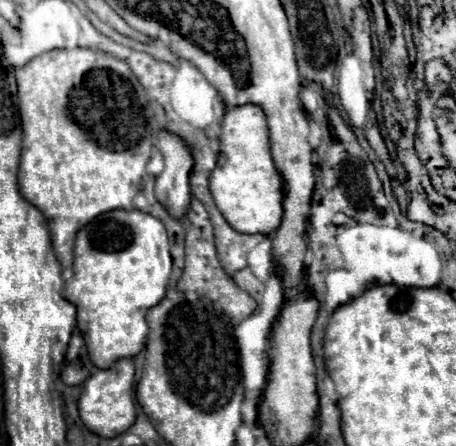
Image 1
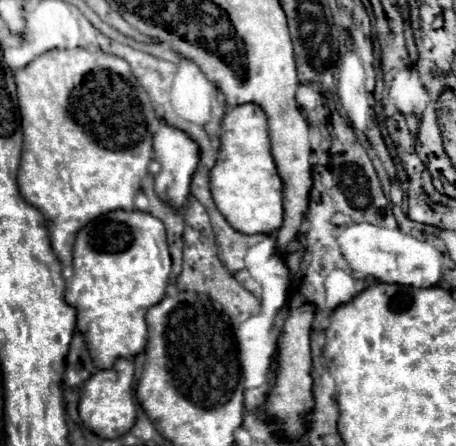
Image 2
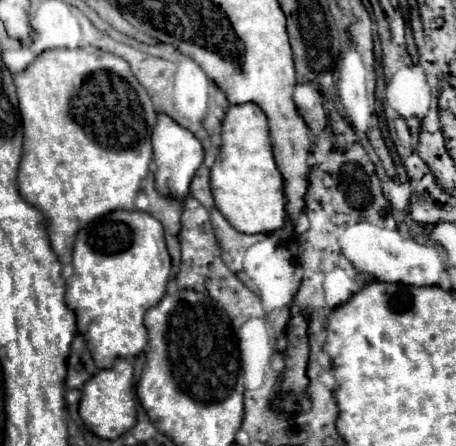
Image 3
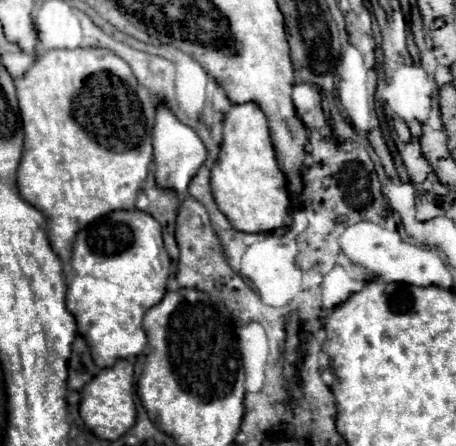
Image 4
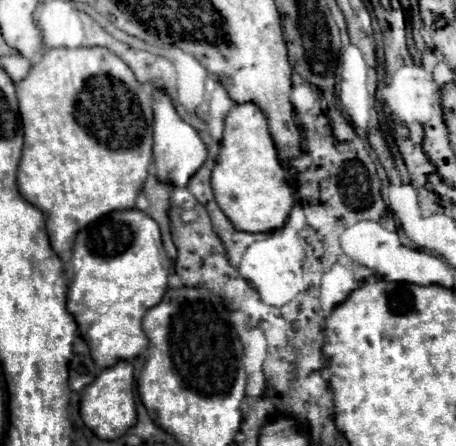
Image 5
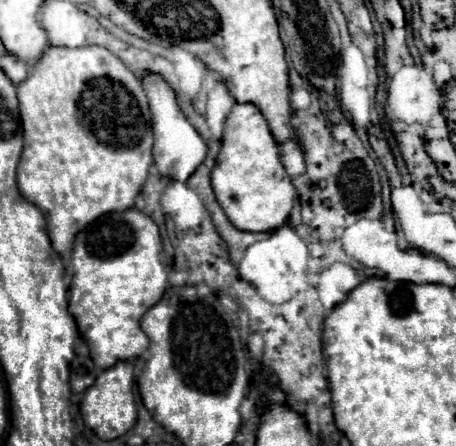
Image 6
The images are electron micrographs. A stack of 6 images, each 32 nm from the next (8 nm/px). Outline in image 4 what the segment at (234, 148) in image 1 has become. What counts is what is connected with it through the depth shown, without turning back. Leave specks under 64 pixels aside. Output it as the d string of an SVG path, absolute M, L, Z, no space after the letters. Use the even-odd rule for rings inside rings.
M252 102L234 104L224 116L222 146L212 166L212 194L216 196L220 212L224 212L240 232L274 232L284 228L290 214L286 178L276 164L266 116Z

